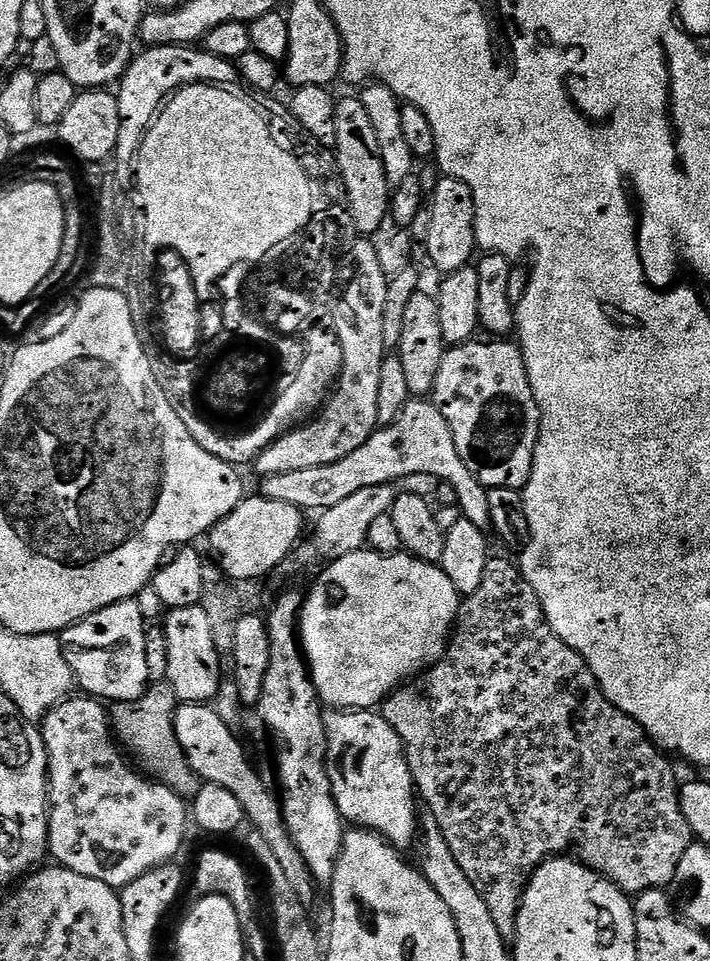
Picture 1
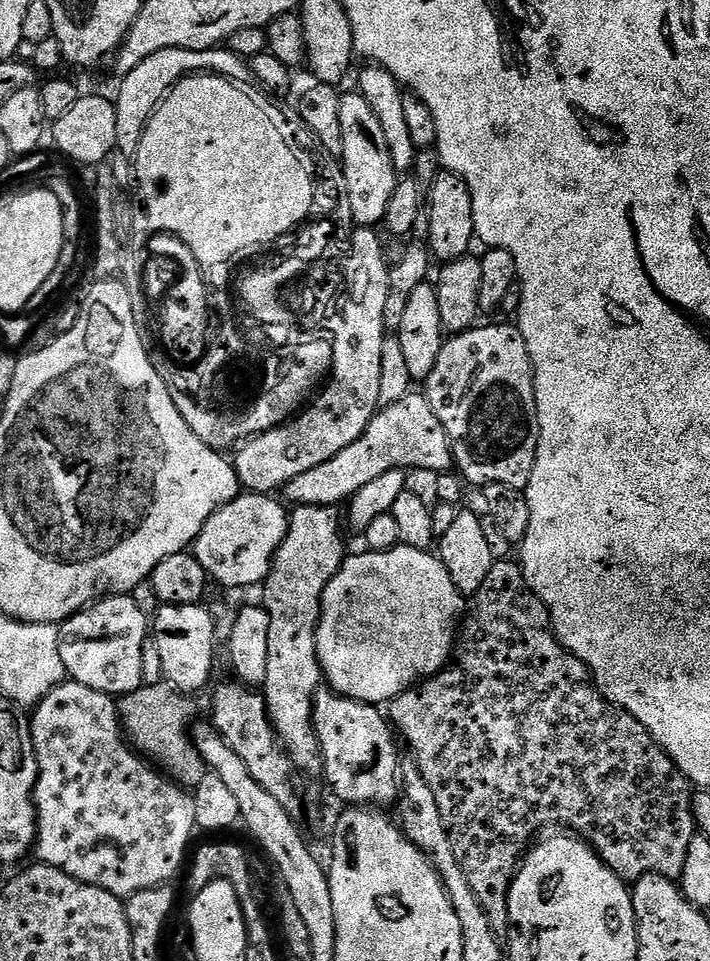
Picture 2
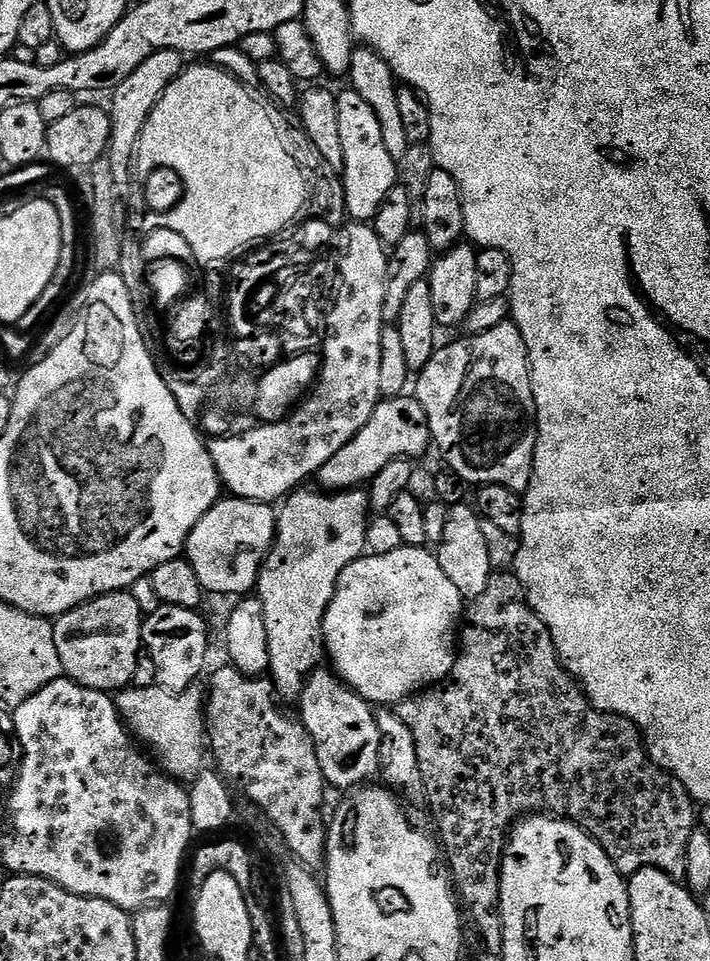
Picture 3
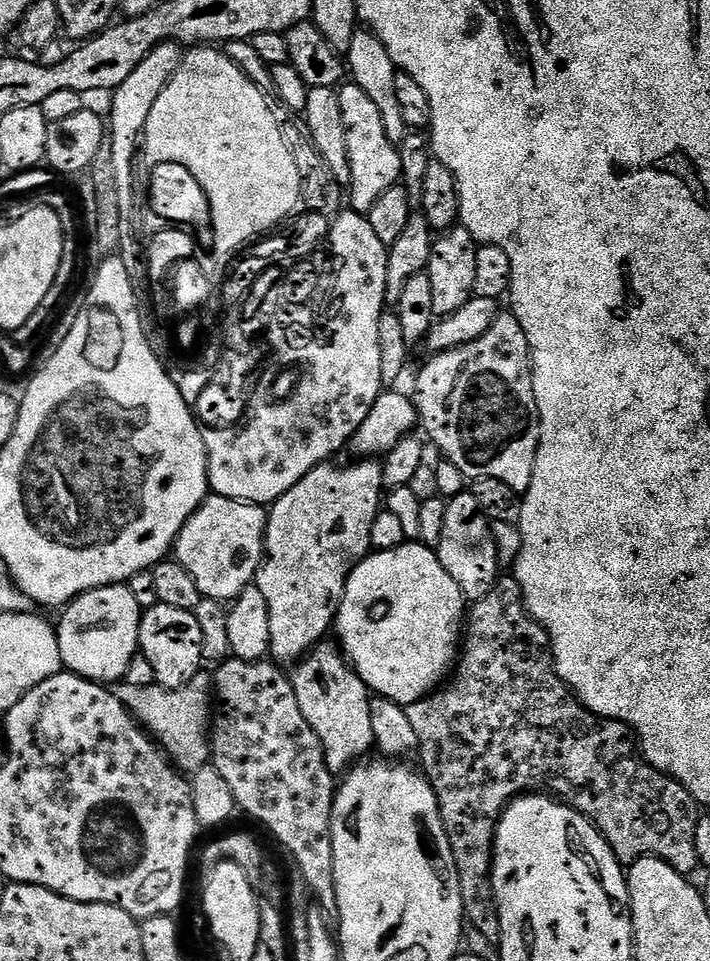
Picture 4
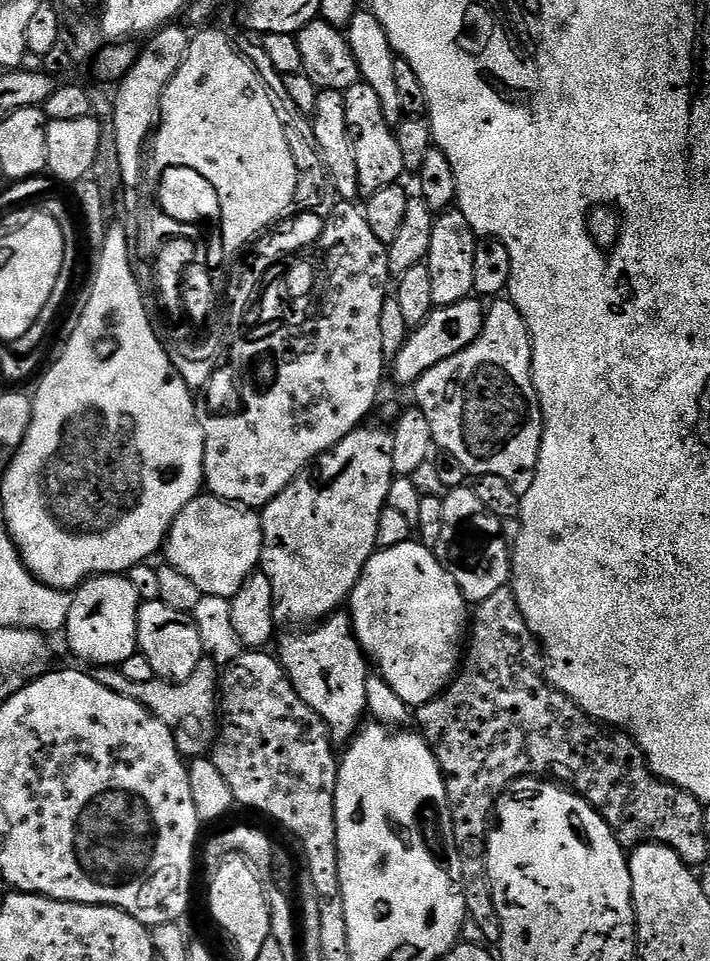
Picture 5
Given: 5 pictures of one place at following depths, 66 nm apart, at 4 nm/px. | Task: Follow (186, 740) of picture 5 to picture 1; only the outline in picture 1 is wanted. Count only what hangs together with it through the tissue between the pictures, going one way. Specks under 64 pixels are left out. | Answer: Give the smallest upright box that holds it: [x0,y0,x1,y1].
[110,682,202,802]

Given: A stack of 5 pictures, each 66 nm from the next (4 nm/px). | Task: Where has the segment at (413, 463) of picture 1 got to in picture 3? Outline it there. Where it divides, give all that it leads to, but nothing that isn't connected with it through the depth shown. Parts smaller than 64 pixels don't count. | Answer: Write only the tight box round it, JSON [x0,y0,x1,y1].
[315,395,433,492]

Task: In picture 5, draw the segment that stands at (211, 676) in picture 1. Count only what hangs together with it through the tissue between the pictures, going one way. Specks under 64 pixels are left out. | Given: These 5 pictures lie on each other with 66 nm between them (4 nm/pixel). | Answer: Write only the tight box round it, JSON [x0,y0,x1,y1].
[136,599,205,684]

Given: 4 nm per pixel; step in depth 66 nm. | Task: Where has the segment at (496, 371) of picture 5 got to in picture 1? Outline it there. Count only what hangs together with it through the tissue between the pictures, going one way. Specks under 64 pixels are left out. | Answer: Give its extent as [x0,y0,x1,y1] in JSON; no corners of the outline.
[434,338,540,490]

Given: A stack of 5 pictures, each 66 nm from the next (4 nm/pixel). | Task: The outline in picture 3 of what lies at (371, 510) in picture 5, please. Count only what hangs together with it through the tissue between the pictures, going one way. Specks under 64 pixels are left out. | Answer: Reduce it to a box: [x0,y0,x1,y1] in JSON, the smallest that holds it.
[255,490,370,701]

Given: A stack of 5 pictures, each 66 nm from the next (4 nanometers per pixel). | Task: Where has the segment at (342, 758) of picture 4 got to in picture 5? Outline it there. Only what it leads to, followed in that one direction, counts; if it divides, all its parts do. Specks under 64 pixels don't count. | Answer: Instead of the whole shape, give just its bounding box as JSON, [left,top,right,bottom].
[278,614,370,742]

